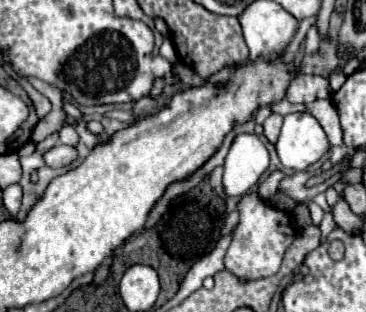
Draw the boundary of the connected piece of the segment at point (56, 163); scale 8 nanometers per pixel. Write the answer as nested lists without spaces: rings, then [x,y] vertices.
[[[56,145],[54,149],[50,149],[46,155],[44,155],[44,163],[48,167],[64,167],[68,165],[70,161],[76,159],[76,149],[74,147],[68,147],[68,145]]]

